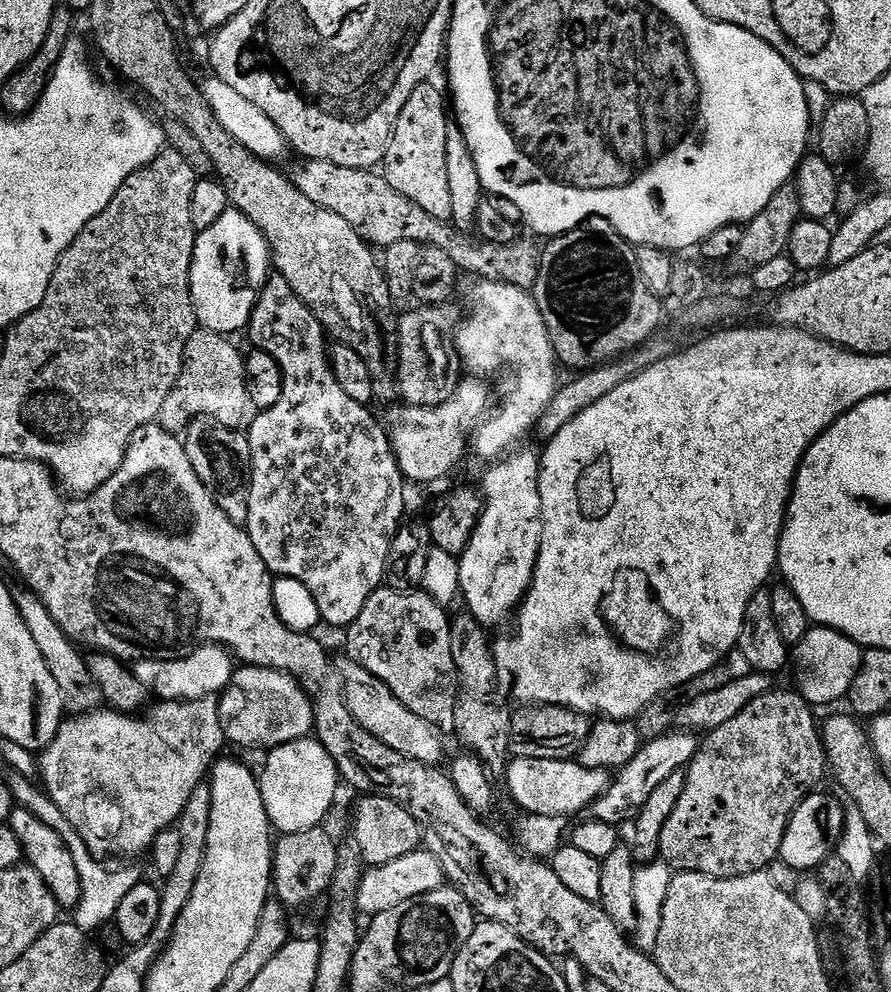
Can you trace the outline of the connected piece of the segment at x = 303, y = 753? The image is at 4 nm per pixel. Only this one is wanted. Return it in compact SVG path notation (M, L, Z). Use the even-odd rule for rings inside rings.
M305 738L271 749L267 756L264 773L261 771L258 779L262 790L262 802L266 802L266 814L270 818L273 829L277 833L287 834L321 827L325 823L323 820L327 818L328 811L332 808L332 803L336 800L336 780L338 784L336 763L330 758L330 754L326 754L319 740Z

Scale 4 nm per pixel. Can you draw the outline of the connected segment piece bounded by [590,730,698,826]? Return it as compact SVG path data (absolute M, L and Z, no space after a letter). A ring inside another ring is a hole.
M673 730L667 736L659 736L657 740L647 741L641 747L639 754L632 759L624 768L615 773L614 782L609 783L607 790L596 799L590 812L595 819L623 826L624 823L635 821L636 815L650 802L650 794L670 778L670 774L687 769L688 765L696 759L698 747L697 737L691 732Z

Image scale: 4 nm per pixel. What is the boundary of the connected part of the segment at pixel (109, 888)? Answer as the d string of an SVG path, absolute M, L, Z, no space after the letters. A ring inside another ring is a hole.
M12 770L7 775L9 776L6 777L6 783L8 789L12 791L13 801L17 805L29 808L38 818L42 818L42 822L46 822L46 826L50 826L50 830L55 830L61 836L62 842L66 842L66 850L70 850L74 858L74 866L78 866L78 878L82 878L82 898L74 910L75 924L89 934L96 934L99 928L104 928L107 924L109 927L115 921L118 906L122 906L122 898L126 898L126 894L130 894L130 890L134 890L134 886L141 883L142 876L132 868L107 868L104 865L107 863L101 862L92 855L86 842L82 842L82 838L74 830L74 826L66 822L66 814L62 814L62 810L54 806L54 802L43 787L37 786L33 779L22 773Z

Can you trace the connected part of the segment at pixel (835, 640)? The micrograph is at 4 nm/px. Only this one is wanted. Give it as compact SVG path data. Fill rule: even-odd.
M823 626L809 627L806 638L794 646L794 655L790 660L791 667L796 667L795 691L813 706L843 701L854 682L854 674L858 674L863 657L861 645L844 633Z

